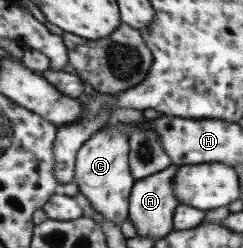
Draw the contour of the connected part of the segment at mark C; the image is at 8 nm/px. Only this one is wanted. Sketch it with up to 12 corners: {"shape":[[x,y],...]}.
{"shape":[[100,130],[76,151],[74,180],[119,226],[134,178],[128,138]]}

